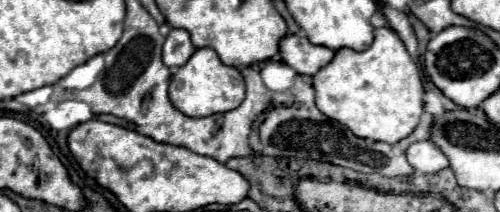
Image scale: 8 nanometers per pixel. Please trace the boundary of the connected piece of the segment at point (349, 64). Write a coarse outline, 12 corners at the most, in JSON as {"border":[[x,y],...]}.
{"border":[[392,29],[338,49],[316,107],[398,143],[422,115],[418,65]]}

